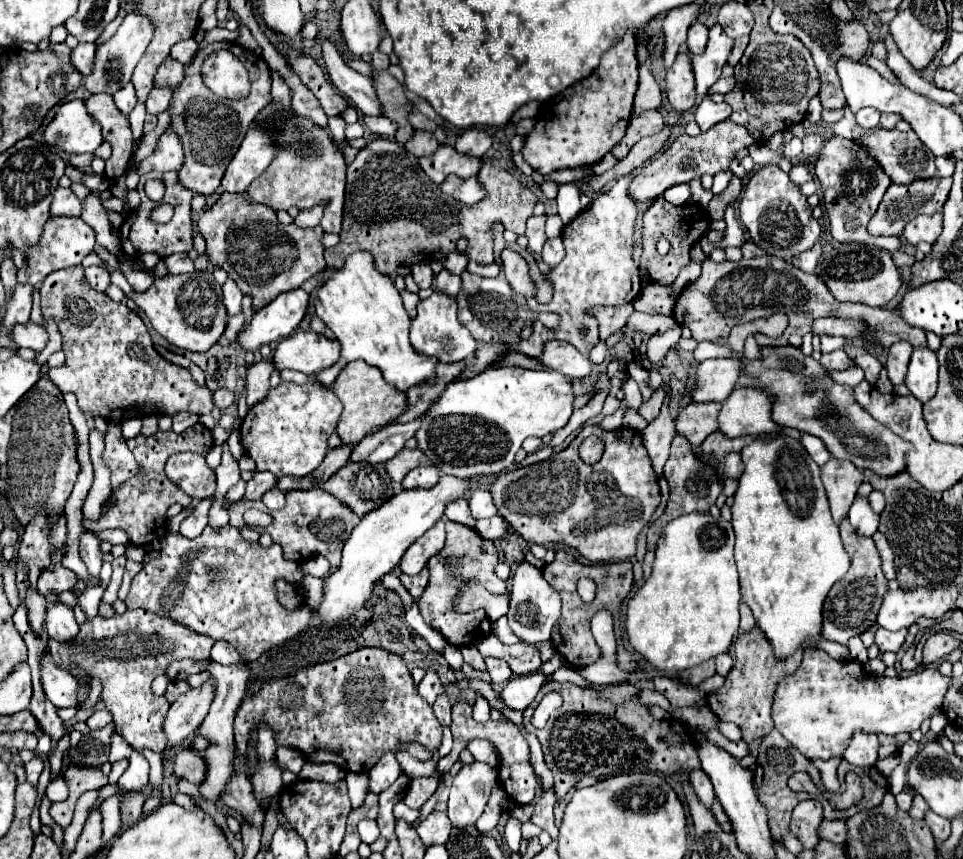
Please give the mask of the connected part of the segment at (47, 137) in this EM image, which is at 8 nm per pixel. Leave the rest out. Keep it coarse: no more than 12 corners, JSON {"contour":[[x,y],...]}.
{"contour":[[68,100],[42,142],[66,154],[92,154],[102,144],[84,102]]}

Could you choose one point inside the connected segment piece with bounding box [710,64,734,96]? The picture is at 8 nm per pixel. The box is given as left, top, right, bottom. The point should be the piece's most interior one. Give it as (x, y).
(726, 83)

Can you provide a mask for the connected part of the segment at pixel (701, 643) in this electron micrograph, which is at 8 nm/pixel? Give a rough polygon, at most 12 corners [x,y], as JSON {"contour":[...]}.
{"contour":[[674,518],[628,600],[628,642],[664,676],[728,652],[730,522]]}

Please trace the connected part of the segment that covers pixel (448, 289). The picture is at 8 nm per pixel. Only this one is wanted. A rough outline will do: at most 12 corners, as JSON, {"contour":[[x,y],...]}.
{"contour":[[442,270],[436,276],[436,288],[456,298],[460,276]]}

